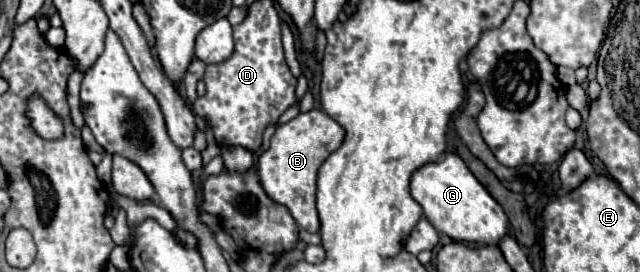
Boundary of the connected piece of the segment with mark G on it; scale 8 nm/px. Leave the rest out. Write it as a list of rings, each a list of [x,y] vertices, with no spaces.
[[[444,154],[438,162],[416,170],[410,182],[410,192],[412,198],[424,208],[424,216],[430,224],[456,242],[498,246],[506,236],[508,218],[502,206],[486,192],[486,188],[482,188],[482,184],[456,154]]]

